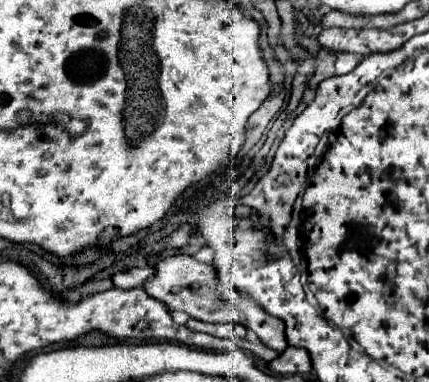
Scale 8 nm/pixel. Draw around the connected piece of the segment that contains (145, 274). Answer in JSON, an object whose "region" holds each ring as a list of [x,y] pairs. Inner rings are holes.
{"region":[[[144,266],[144,268],[130,268],[124,272],[118,272],[112,276],[114,286],[122,288],[122,290],[130,290],[130,288],[138,288],[146,282],[146,278],[150,278],[154,274],[154,268]]]}

